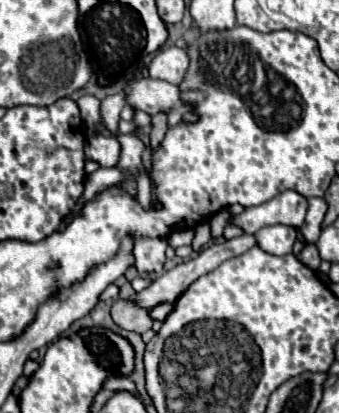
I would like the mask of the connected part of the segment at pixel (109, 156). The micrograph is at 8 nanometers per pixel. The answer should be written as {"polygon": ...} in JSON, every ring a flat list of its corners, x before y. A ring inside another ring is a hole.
{"polygon":[[94,136,86,142,84,150,86,160,94,160,100,164,100,168,110,168,118,164,120,158,120,142,116,138,106,136]]}

